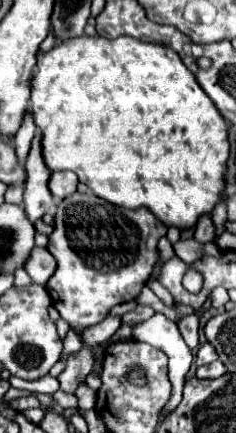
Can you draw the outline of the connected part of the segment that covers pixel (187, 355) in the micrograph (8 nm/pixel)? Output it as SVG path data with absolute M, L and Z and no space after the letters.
M155 314L145 322L139 322L133 330L133 338L163 350L169 356L169 380L173 384L173 394L165 410L172 412L181 402L185 384L185 374L193 362L193 354L179 334L177 324L167 320L163 314Z

